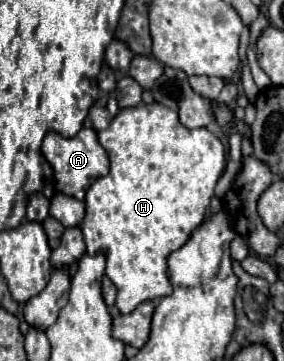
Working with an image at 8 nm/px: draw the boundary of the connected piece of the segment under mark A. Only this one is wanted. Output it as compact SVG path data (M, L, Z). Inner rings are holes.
M82 128L74 138L64 138L56 132L48 132L42 144L42 152L48 160L48 164L52 166L54 172L54 180L56 180L56 190L64 196L74 196L78 200L84 198L88 186L100 178L108 174L110 162L108 162L108 154L106 150L100 146L96 132L92 128Z

